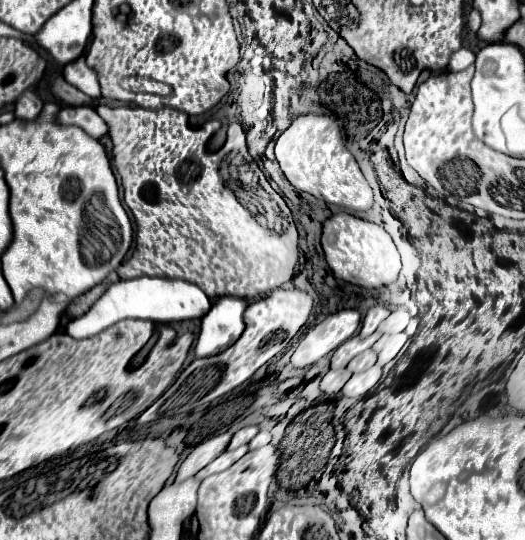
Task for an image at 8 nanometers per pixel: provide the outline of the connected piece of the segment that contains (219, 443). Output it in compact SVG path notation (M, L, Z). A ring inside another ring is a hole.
M225 431L225 433L219 433L219 435L207 437L199 445L195 445L191 449L191 453L179 465L175 481L185 481L185 479L193 477L199 469L203 469L207 463L211 463L217 455L221 455L227 449L227 445L229 445L231 435L233 435L231 431Z

